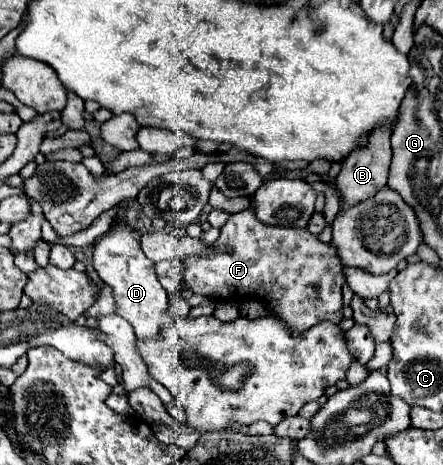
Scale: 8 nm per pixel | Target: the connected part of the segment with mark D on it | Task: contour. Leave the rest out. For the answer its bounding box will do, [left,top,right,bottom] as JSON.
[92,220,174,340]

